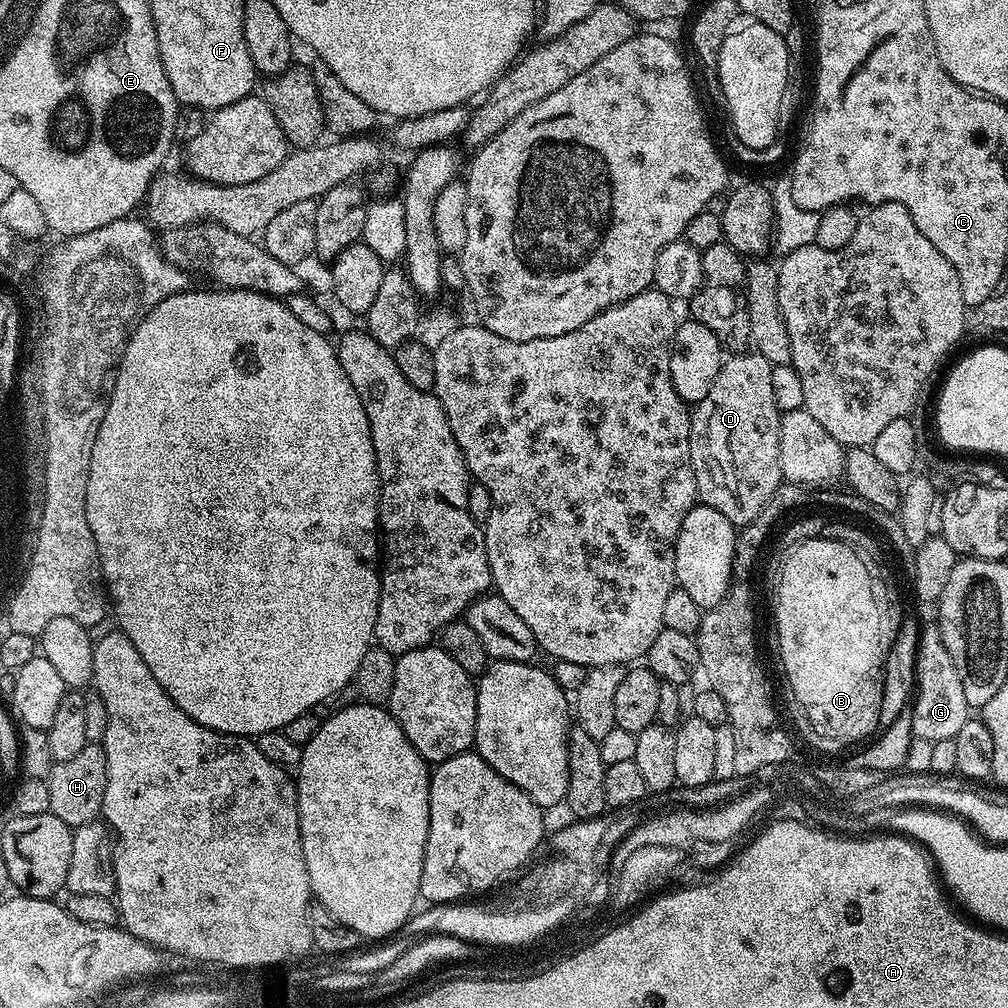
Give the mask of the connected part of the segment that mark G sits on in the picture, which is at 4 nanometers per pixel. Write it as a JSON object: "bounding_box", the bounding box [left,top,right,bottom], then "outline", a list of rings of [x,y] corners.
{"bounding_box":[910,620,970,742],"outline":[[[934,620],[921,627],[916,651],[916,693],[910,711],[913,737],[930,742],[955,739],[958,730],[970,718],[962,680],[954,667],[950,652],[942,642],[939,623]]]}

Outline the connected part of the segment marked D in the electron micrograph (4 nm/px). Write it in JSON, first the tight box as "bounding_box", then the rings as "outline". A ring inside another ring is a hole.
{"bounding_box":[690,350,782,526],"outline":[[[755,350],[729,355],[718,370],[718,378],[714,378],[714,386],[710,386],[710,394],[706,394],[706,398],[702,398],[690,412],[690,466],[694,470],[699,503],[718,510],[718,514],[726,514],[730,523],[737,526],[755,518],[782,482],[778,462],[782,413],[774,402],[771,373],[772,364]]]}

